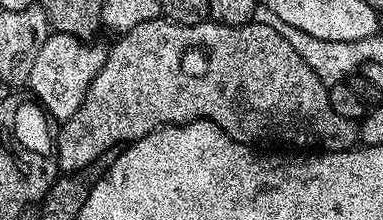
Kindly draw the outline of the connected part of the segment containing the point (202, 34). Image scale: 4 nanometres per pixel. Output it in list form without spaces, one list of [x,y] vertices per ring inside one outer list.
[[[159,17],[136,25],[131,31],[125,32],[119,39],[122,40],[114,48],[111,46],[107,50],[104,65],[100,69],[100,73],[96,73],[96,77],[92,81],[84,101],[80,105],[80,109],[76,109],[76,113],[72,113],[72,117],[61,124],[62,132],[57,132],[56,162],[59,172],[69,173],[84,169],[88,164],[96,162],[101,155],[113,152],[119,145],[129,145],[136,139],[143,139],[144,136],[152,133],[158,127],[191,123],[197,119],[212,121],[220,130],[228,133],[228,137],[232,137],[236,141],[247,145],[279,143],[282,146],[279,148],[282,149],[317,149],[319,152],[324,152],[348,151],[359,142],[358,127],[355,120],[340,117],[340,113],[336,113],[336,109],[332,109],[332,105],[328,101],[327,85],[322,83],[320,77],[304,63],[303,58],[300,57],[299,53],[296,53],[296,50],[292,49],[288,41],[280,33],[276,33],[275,29],[270,29],[268,25],[260,25],[251,21],[242,27],[226,27],[223,23],[207,21],[205,23],[197,23],[191,27],[185,27],[179,23],[171,23],[165,17]]]

